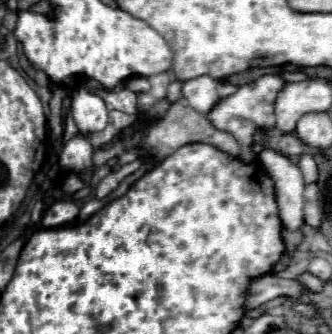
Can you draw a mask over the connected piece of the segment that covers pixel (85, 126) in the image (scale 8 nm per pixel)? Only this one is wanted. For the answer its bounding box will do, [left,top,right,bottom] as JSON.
[72,88,108,136]

